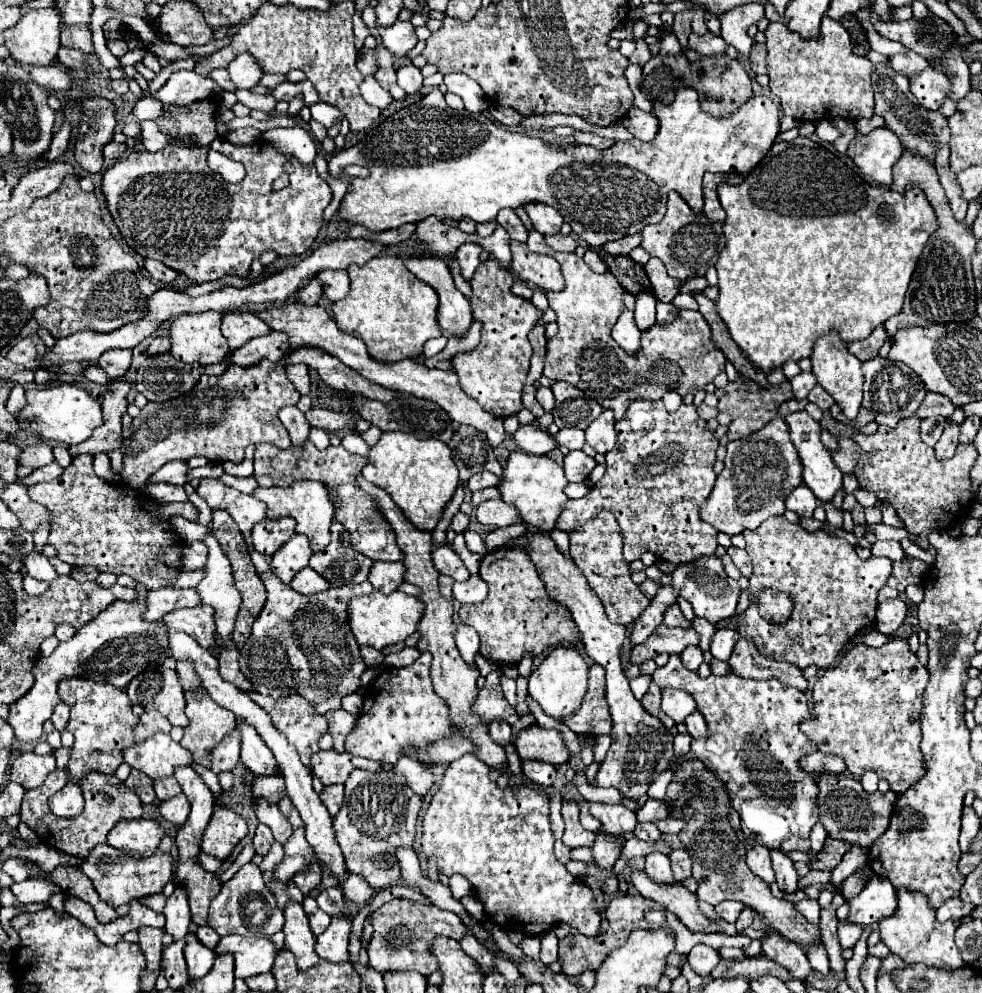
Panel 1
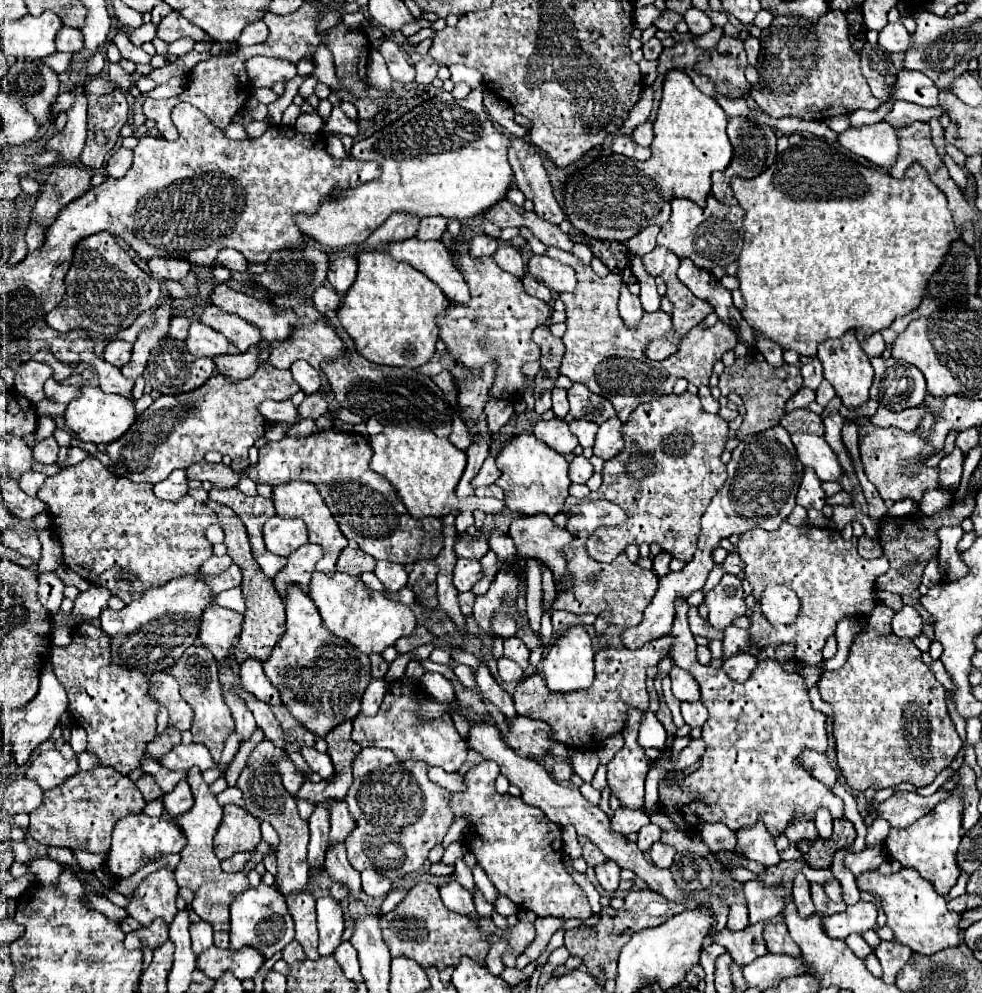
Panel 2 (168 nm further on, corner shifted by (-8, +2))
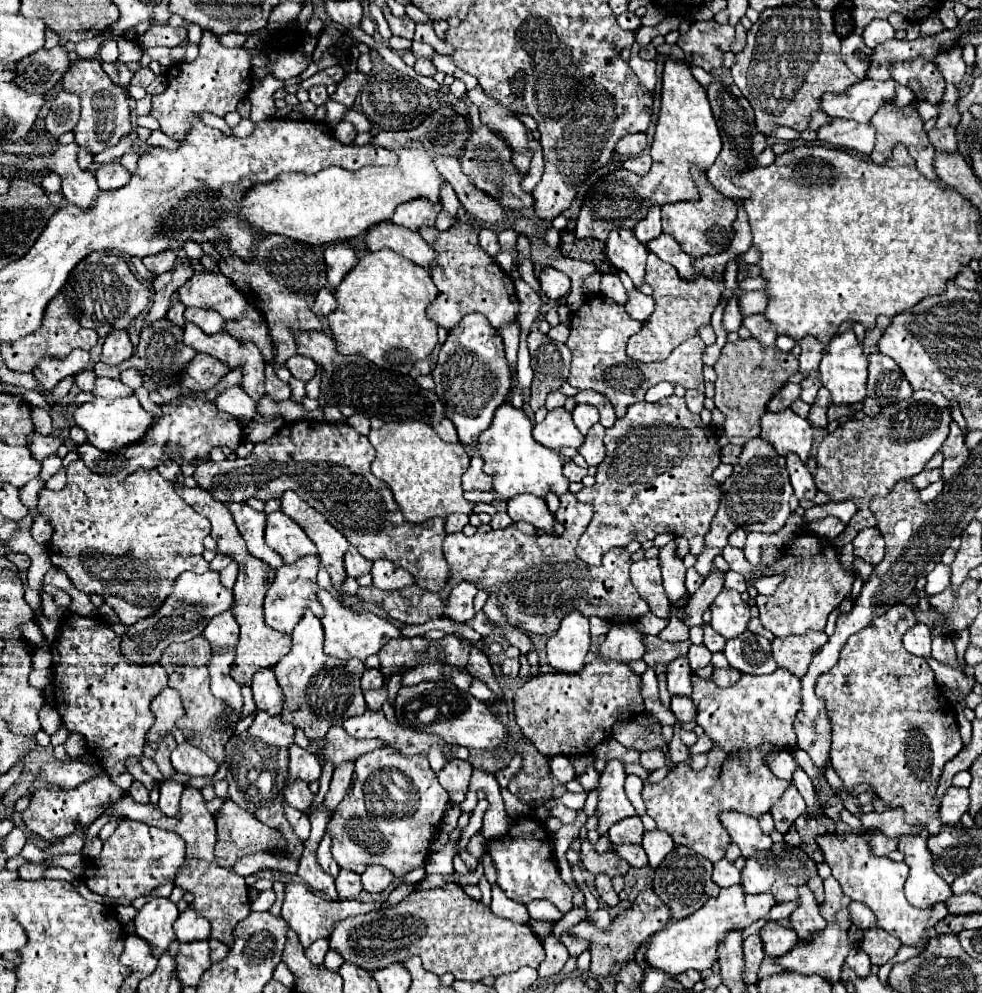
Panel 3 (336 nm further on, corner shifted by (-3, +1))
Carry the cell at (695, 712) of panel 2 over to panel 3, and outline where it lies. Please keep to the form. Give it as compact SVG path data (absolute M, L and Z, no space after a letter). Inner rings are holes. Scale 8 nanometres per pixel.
M673 695L671 697L671 711L675 713L675 717L685 723L685 721L693 721L695 719L695 705L691 701L691 697L681 697L681 695Z

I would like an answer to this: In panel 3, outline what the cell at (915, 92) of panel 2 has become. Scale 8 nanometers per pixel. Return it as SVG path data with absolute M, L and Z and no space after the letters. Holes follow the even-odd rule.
M863 79L853 83L845 93L823 93L821 107L829 117L853 119L859 123L869 123L875 115L875 109L883 105L883 99L889 101L895 97L895 81L871 81Z

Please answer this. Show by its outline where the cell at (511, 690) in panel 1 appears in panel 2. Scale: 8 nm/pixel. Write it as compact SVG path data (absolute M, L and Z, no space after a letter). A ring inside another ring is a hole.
M500 658L498 672L500 672L500 678L504 682L520 682L524 678L522 668L518 664L514 664L512 660L508 660L508 658Z

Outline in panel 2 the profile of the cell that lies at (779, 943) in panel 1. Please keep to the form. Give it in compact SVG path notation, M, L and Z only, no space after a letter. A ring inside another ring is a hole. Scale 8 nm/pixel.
M768 922L764 926L764 940L768 946L768 952L788 954L792 958L802 958L802 952L798 944L788 936L788 928L784 922Z

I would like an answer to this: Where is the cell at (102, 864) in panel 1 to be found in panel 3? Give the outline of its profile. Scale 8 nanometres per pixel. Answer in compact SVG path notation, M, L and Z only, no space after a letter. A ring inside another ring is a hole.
M155 897L151 899L135 917L135 927L137 935L145 939L151 947L151 955L159 959L169 945L177 939L173 931L173 923L179 917L179 911L175 903L169 899Z

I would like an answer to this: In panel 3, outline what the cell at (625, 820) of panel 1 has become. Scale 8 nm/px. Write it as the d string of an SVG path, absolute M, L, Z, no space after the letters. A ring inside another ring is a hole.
M627 817L619 823L615 823L609 829L609 841L613 845L623 845L623 843L633 843L633 845L641 845L643 839L643 823L641 819L635 817Z

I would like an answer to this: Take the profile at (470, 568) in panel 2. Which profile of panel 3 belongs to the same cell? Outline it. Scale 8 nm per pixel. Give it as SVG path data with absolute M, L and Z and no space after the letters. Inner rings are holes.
M469 583L455 585L449 595L449 603L445 607L445 617L457 623L467 623L475 615L475 609L473 609L475 595L477 595L477 589L471 587Z

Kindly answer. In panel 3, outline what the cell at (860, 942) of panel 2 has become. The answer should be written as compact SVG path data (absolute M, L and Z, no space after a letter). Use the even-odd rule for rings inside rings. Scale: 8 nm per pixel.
M857 945L851 947L845 963L855 971L857 977L867 977L871 973L871 961L869 961L867 953L861 947L857 947Z

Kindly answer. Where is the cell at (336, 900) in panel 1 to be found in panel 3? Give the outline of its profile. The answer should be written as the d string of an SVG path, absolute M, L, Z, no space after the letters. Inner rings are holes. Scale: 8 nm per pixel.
M341 869L339 877L335 879L335 885L337 885L339 899L353 899L363 891L361 875L353 873L353 871L347 871L347 869Z

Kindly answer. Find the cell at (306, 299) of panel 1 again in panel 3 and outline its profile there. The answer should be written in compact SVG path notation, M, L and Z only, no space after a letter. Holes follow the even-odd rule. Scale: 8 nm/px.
M329 287L321 289L315 297L315 303L313 303L313 311L317 317L327 317L329 313L333 313L337 309L337 301L333 297L333 291Z

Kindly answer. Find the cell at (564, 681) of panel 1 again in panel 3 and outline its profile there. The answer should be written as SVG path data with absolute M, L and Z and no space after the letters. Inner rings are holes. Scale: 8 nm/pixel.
M571 611L553 637L547 641L547 659L555 671L579 673L585 665L591 633L589 619L579 611Z

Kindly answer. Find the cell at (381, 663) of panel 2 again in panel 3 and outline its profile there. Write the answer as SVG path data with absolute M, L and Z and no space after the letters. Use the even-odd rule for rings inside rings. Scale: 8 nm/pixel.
M367 669L363 673L363 679L361 679L361 689L363 691L371 691L371 689L379 689L385 685L385 677L379 673L379 669Z

